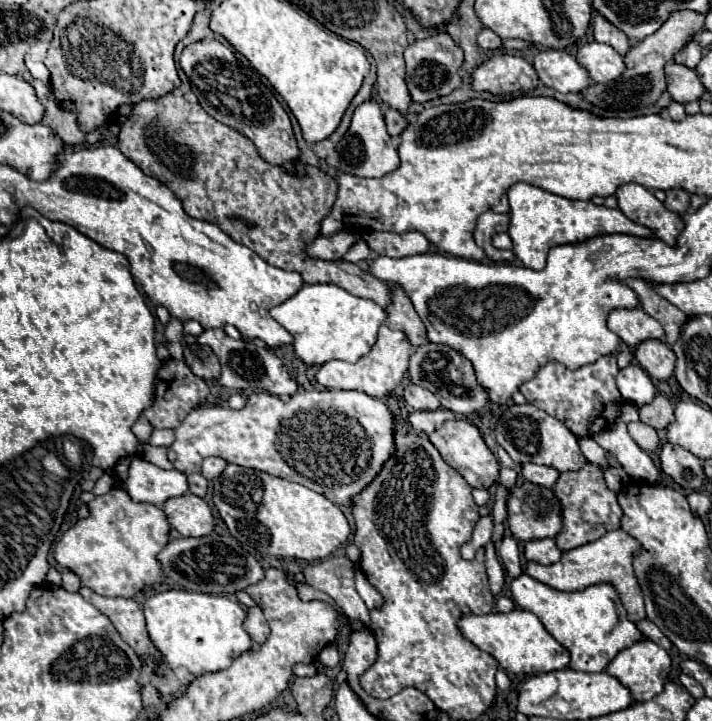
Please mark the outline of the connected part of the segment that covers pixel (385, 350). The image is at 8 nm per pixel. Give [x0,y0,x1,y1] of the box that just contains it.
[316,325,412,399]

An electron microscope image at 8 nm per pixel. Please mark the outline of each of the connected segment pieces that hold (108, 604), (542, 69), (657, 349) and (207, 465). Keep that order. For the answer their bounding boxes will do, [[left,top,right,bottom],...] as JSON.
[[80,587,160,659],[534,49,592,93],[634,341,674,381],[202,457,226,479]]

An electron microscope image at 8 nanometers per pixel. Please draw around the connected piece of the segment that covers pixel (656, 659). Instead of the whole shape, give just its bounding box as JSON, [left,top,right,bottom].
[608,641,670,701]

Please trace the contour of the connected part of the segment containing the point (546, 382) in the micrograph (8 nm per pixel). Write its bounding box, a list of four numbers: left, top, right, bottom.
[520,357,620,437]

